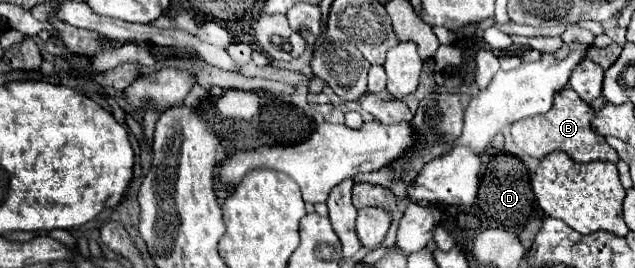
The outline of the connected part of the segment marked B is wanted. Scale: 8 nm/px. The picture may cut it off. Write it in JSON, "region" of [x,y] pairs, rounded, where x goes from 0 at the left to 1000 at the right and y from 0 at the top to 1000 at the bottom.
{"region":[[[890,328],[880,343],[880,358],[874,366],[871,403],[861,425],[849,425],[839,440],[827,440],[808,463],[805,500],[811,537],[827,560],[833,582],[839,590],[855,590],[861,582],[868,560],[883,560],[890,575],[896,575],[906,604],[934,604],[934,597],[959,597],[959,604],[972,604],[975,582],[972,567],[956,537],[956,522],[943,500],[934,493],[931,478],[931,448],[937,433],[937,410],[912,366],[912,351],[899,328]]]}

